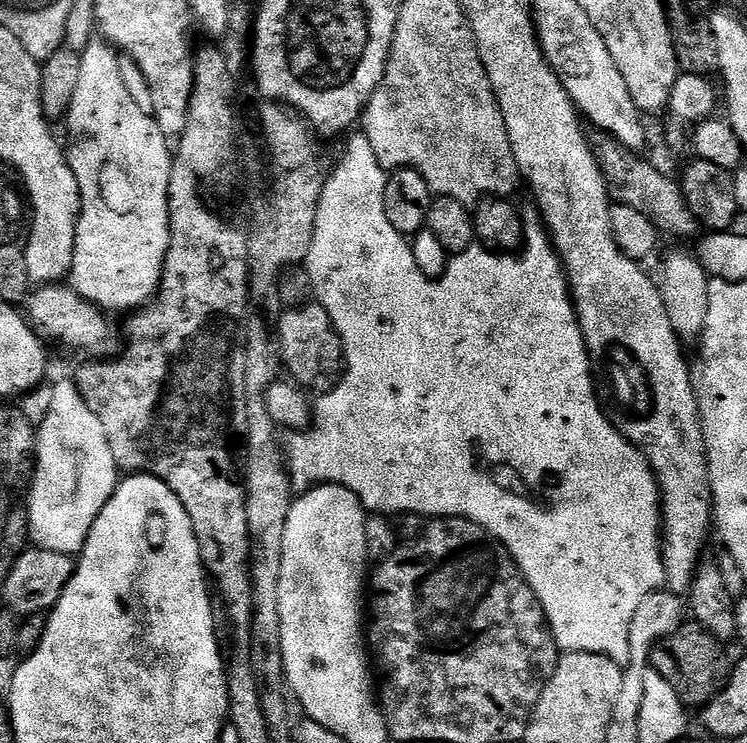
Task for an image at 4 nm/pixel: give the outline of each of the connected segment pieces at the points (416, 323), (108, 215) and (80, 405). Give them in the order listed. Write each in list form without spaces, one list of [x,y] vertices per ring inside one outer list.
[[[363,134],[351,136],[347,137],[348,149],[341,154],[337,164],[335,161],[324,181],[306,261],[315,299],[324,307],[326,314],[330,314],[340,336],[340,345],[344,347],[344,370],[332,391],[315,397],[310,427],[289,431],[288,440],[286,436],[283,441],[284,458],[293,489],[301,493],[318,484],[340,484],[350,489],[372,514],[416,512],[425,518],[462,516],[482,526],[512,555],[538,602],[542,602],[548,627],[552,629],[556,647],[561,653],[593,652],[613,658],[627,657],[628,635],[638,602],[665,583],[660,486],[648,459],[608,420],[601,397],[596,397],[596,388],[592,385],[594,369],[588,359],[576,307],[572,305],[568,277],[564,275],[564,265],[552,245],[552,237],[545,231],[539,215],[525,215],[522,221],[527,229],[526,246],[521,247],[518,254],[497,254],[487,246],[473,246],[465,252],[455,253],[448,261],[448,269],[438,279],[428,280],[414,262],[411,243],[402,233],[394,230],[394,226],[390,226],[390,218],[386,218],[384,213],[384,191],[389,173],[380,167],[370,142]]]
[[[86,62],[82,66],[82,74],[78,74],[78,90],[74,90],[66,123],[74,135],[84,136],[66,152],[68,164],[74,170],[80,187],[74,262],[66,280],[82,299],[89,300],[97,308],[109,313],[128,314],[149,303],[160,286],[164,259],[170,246],[168,187],[174,152],[156,117],[144,112],[134,98],[130,98],[126,82],[122,82],[122,70],[116,62]]]
[[[71,379],[60,380],[52,388],[48,413],[38,424],[34,475],[30,483],[32,493],[26,509],[31,543],[42,550],[54,550],[70,557],[83,552],[86,538],[98,514],[102,514],[102,506],[114,494],[118,469],[104,428]]]

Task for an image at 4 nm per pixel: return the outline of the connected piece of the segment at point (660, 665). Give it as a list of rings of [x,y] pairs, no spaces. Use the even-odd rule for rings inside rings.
[[[688,622],[653,648],[650,664],[658,675],[674,686],[685,705],[703,706],[720,691],[730,672],[730,664],[724,661],[724,652],[720,648],[723,648],[721,641],[714,639],[699,624]]]

